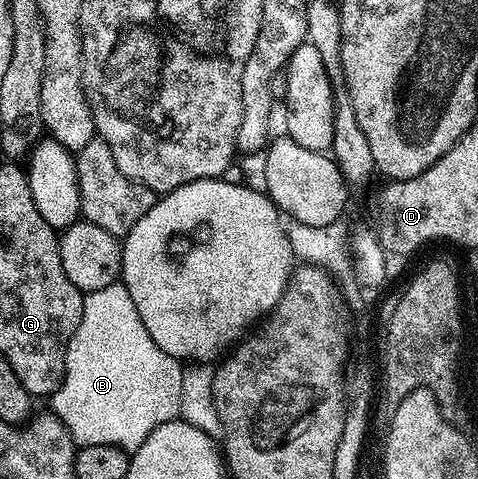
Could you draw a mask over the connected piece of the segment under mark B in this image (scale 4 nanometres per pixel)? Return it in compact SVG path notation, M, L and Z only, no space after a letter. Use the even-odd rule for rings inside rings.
M117 282L110 286L102 286L102 290L94 290L85 295L84 313L78 322L78 330L74 330L74 334L70 338L68 353L64 359L64 381L60 383L58 391L53 392L50 397L50 403L52 403L50 412L51 415L58 417L64 423L66 430L71 434L77 445L112 446L123 450L134 450L138 446L142 446L142 442L158 426L179 417L184 371L180 360L162 350L158 346L158 342L154 342L154 338L150 338L150 330L146 330L146 326L142 326L142 318L138 318L138 306L134 306L134 298L130 298L130 290L126 290L124 283Z

